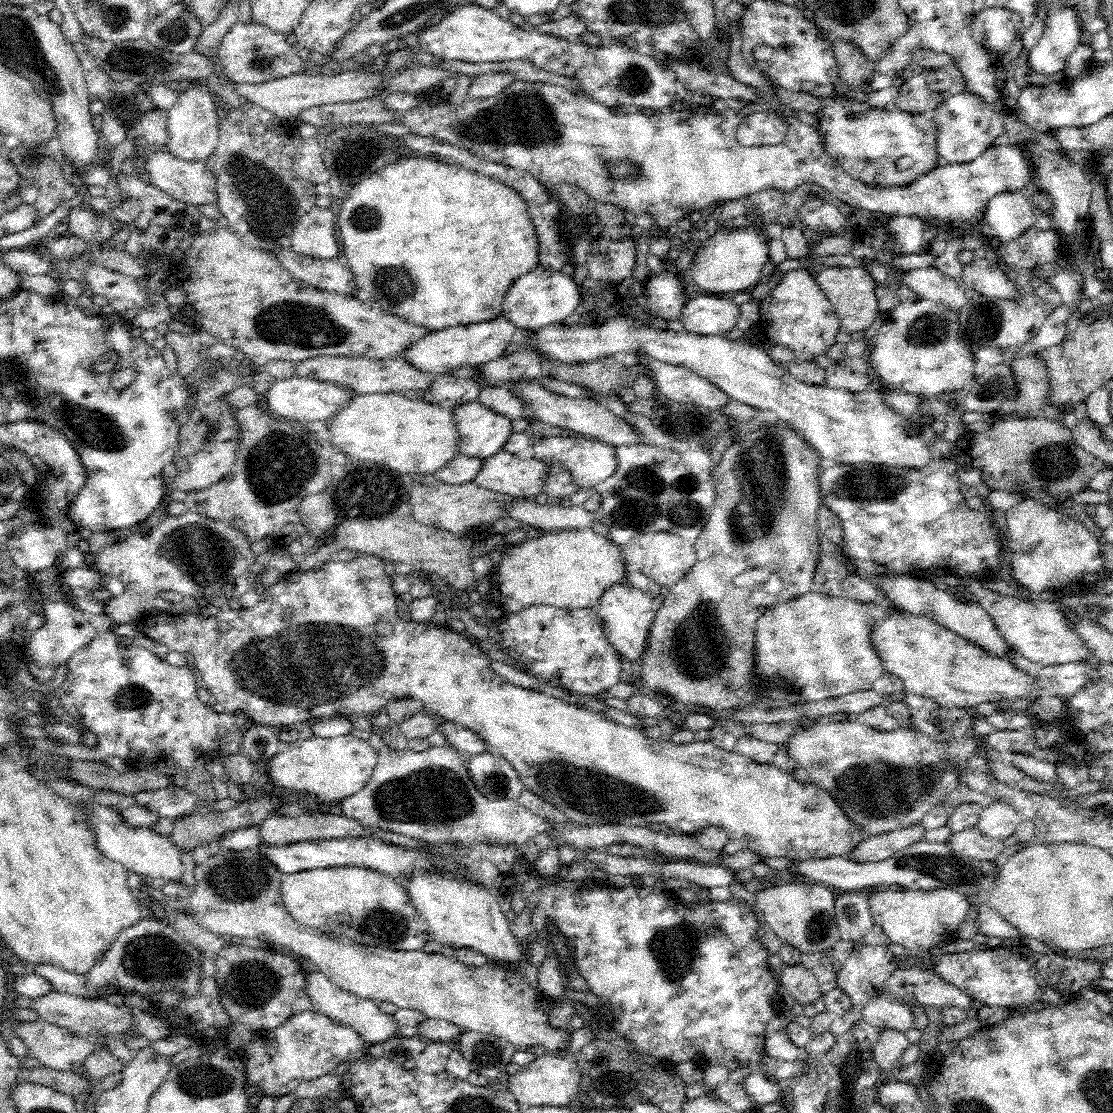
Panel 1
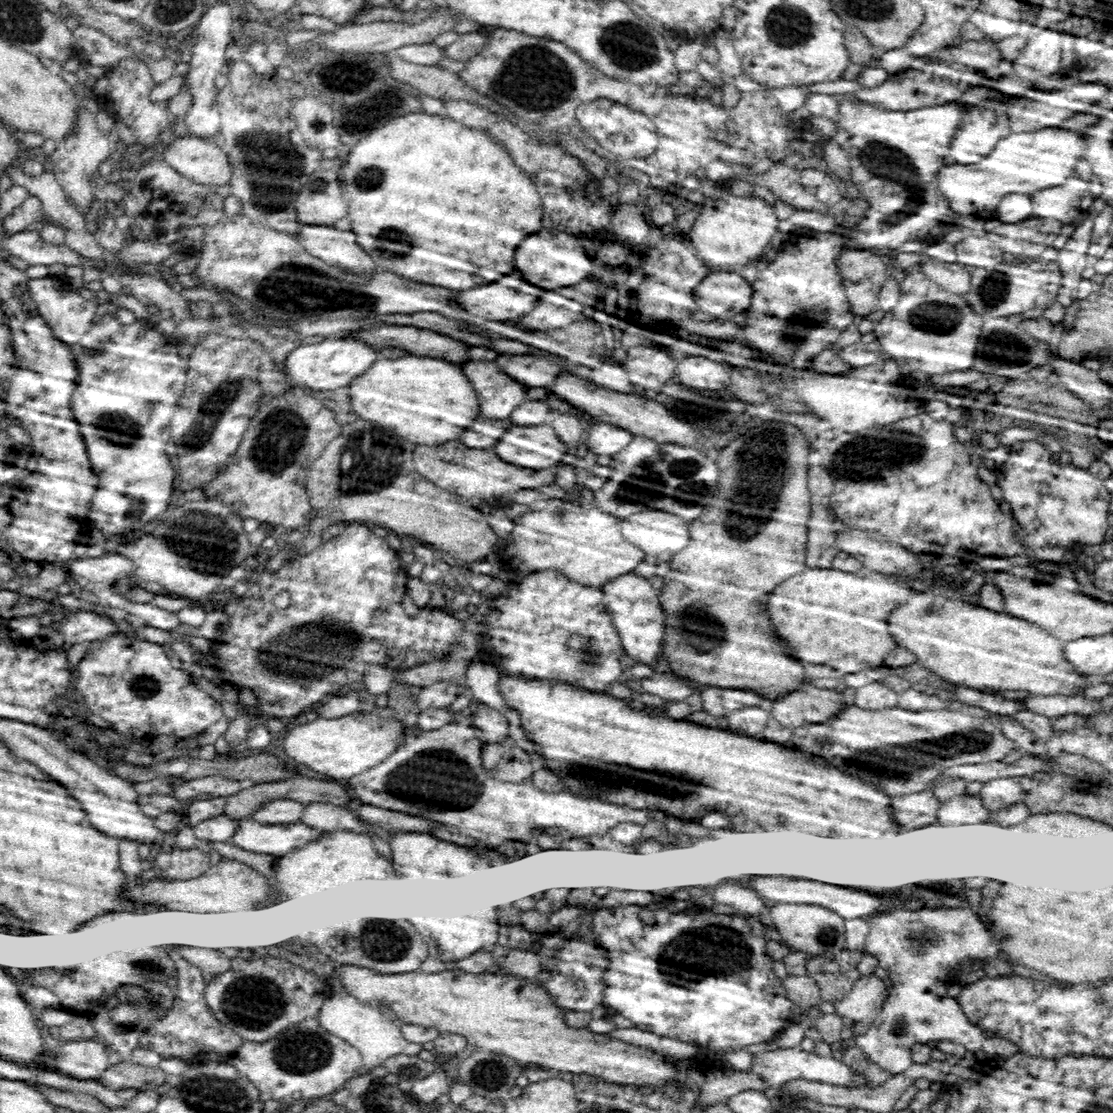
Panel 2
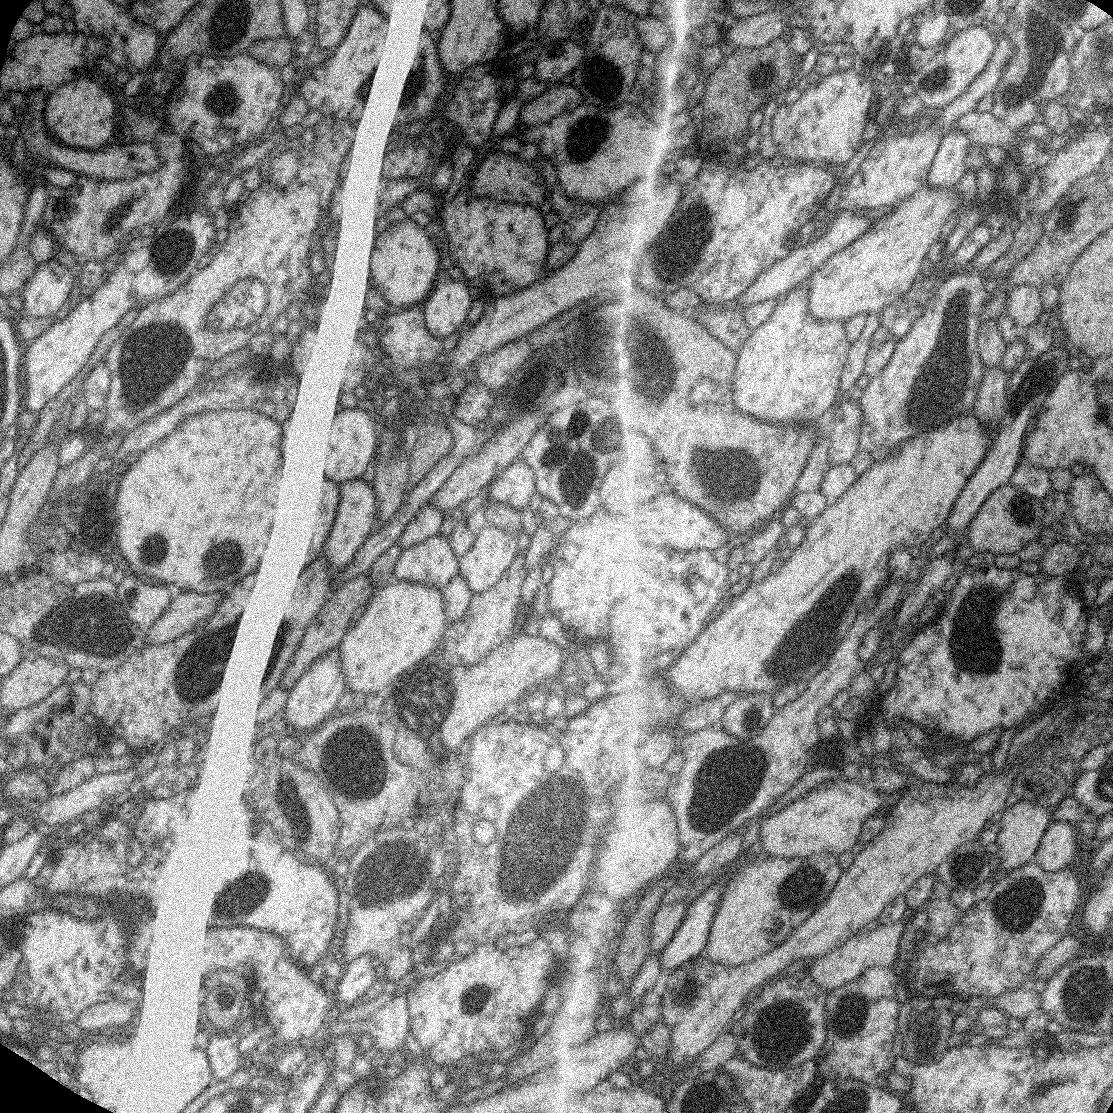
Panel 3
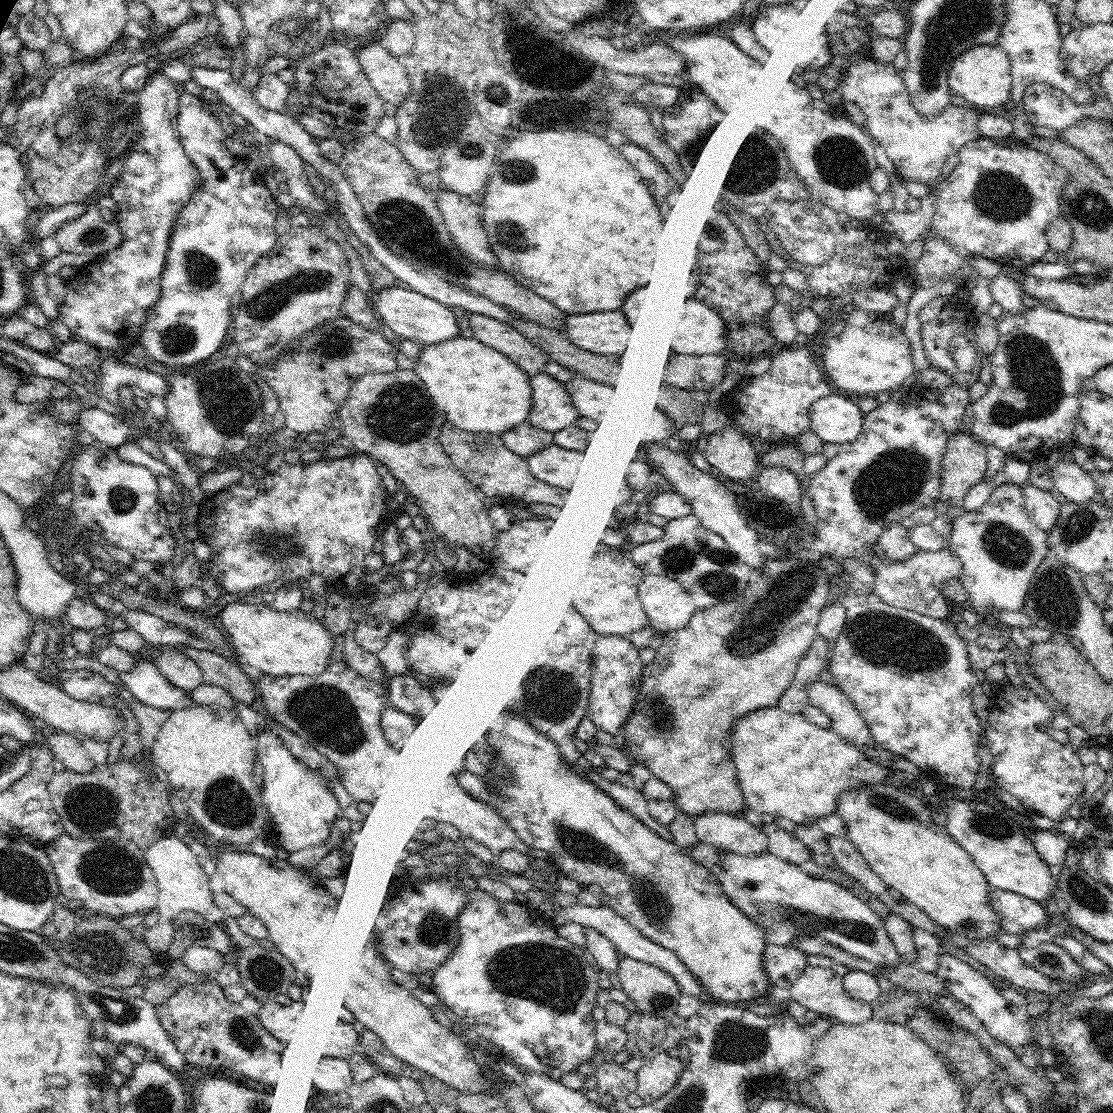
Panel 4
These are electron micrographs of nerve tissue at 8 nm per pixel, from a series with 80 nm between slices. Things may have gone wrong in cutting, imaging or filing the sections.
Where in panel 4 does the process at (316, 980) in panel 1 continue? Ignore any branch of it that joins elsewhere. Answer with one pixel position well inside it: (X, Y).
(183, 887)

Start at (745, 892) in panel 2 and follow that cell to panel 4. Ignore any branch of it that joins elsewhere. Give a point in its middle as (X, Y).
(608, 958)

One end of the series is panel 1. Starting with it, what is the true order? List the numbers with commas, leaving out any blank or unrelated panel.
1, 3, 2, 4

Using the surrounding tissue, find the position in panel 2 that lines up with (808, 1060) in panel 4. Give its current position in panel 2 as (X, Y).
(991, 930)

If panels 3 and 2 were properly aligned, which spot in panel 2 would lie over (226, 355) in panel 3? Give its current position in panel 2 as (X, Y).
(570, 144)

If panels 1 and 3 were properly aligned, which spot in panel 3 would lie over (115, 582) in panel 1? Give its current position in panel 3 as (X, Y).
(368, 962)

